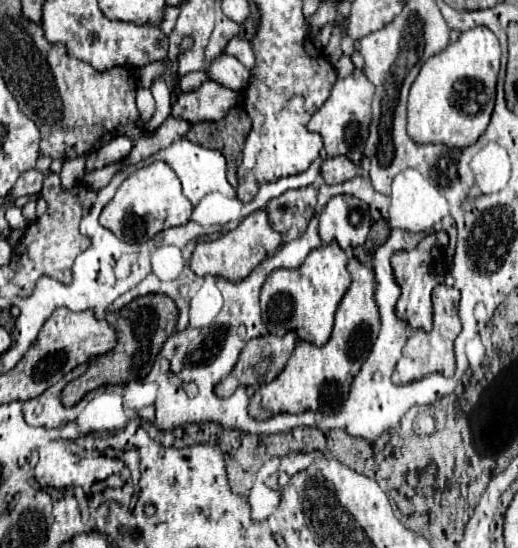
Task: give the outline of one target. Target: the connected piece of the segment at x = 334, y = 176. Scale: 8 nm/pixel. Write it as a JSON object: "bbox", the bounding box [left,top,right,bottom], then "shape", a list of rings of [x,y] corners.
{"bbox":[322,156,358,184],"shape":[[[344,156],[326,158],[322,162],[322,178],[326,184],[342,184],[346,180],[356,178],[356,172],[358,172],[358,166]]]}

